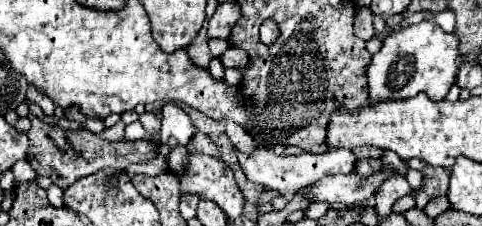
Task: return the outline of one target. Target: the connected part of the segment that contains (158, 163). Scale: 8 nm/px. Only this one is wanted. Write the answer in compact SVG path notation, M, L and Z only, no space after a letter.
M159 154L157 157L146 163L131 164L131 166L129 166L126 169L126 173L130 178L132 178L137 174L156 176L164 172L167 172L168 170L169 170L168 159Z

